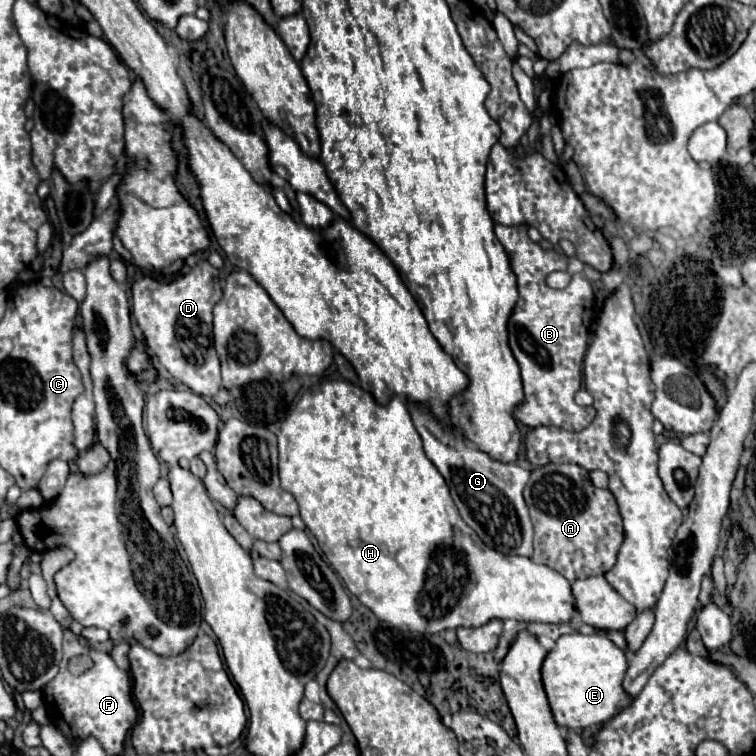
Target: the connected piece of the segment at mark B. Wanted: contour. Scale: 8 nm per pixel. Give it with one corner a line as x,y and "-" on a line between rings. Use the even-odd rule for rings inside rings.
495,226
495,234
503,248
511,252
511,266
513,272
517,274
519,282
519,300
517,306
509,318
509,344
515,352
515,358
521,366
521,376
523,376
523,388
525,388
525,402
515,410
515,418
523,422
525,426
559,426
569,432
581,432
587,428
593,418
595,418
595,408
593,406
579,406
575,402
575,392
581,388
583,358
587,350
591,332
589,331
594,318
594,294
590,282
587,282
581,274
573,274
571,282
565,290
553,290
547,286
545,278
547,274
555,270
565,270
567,268
567,256
559,252
547,252
539,244
535,244
527,232
525,226

